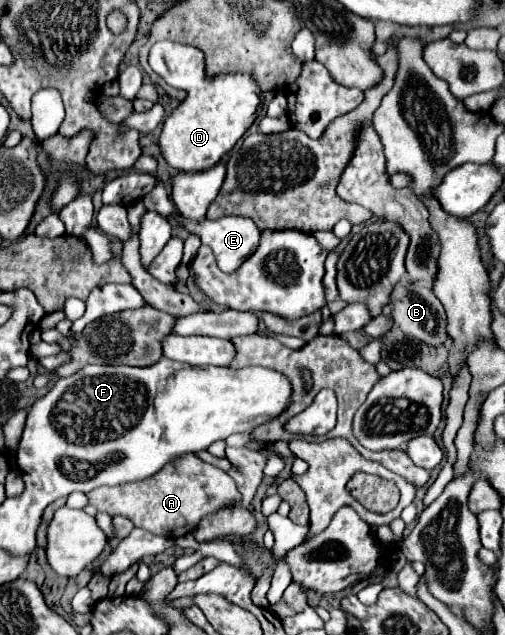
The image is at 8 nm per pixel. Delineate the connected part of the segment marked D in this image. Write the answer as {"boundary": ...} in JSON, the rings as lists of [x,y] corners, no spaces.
{"boundary":[[[170,40],[156,42],[150,50],[150,68],[166,82],[188,92],[186,100],[164,120],[160,134],[162,158],[176,170],[200,172],[208,170],[228,154],[234,144],[244,136],[258,116],[260,88],[252,76],[226,74],[208,80],[204,74],[204,54],[194,46],[176,44]]]}

